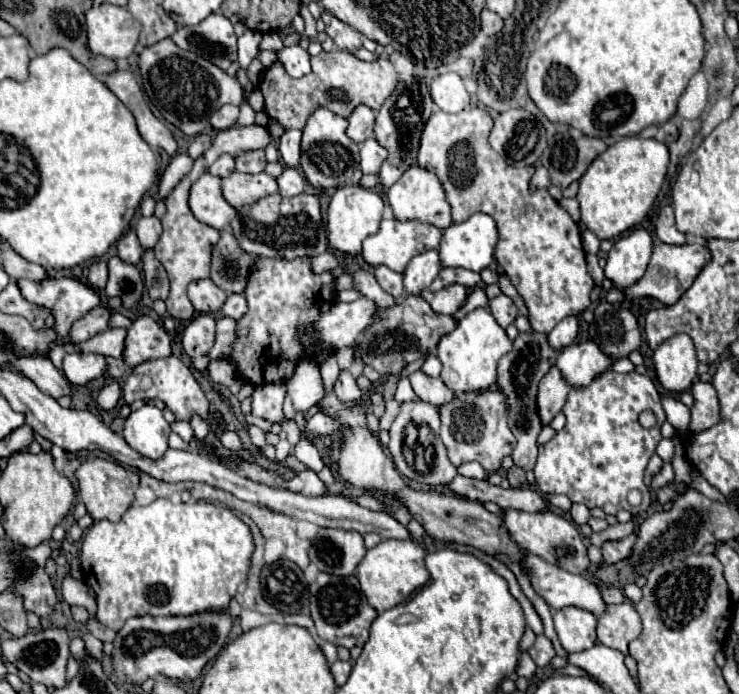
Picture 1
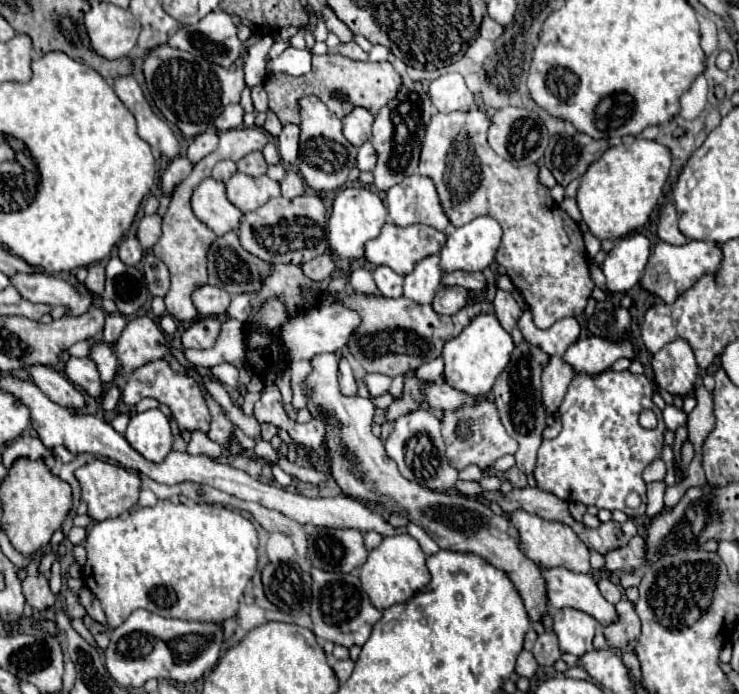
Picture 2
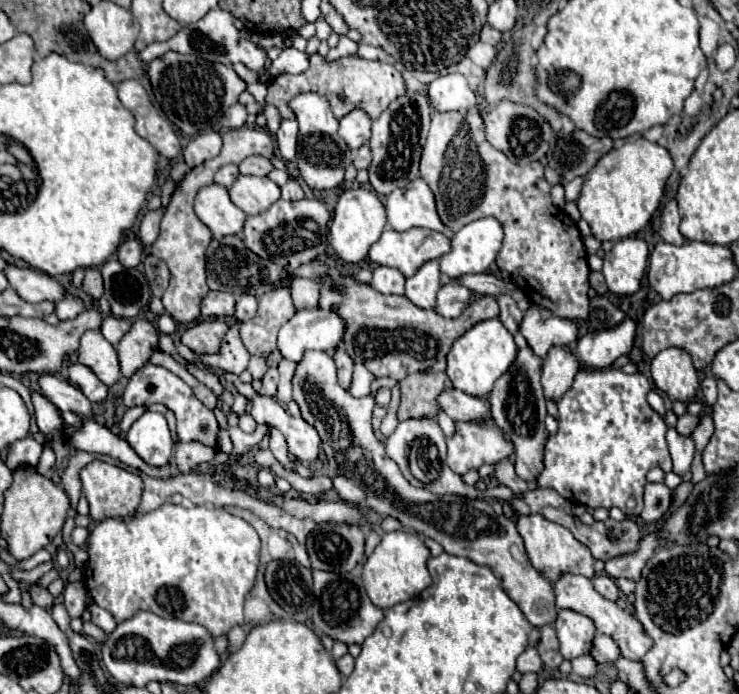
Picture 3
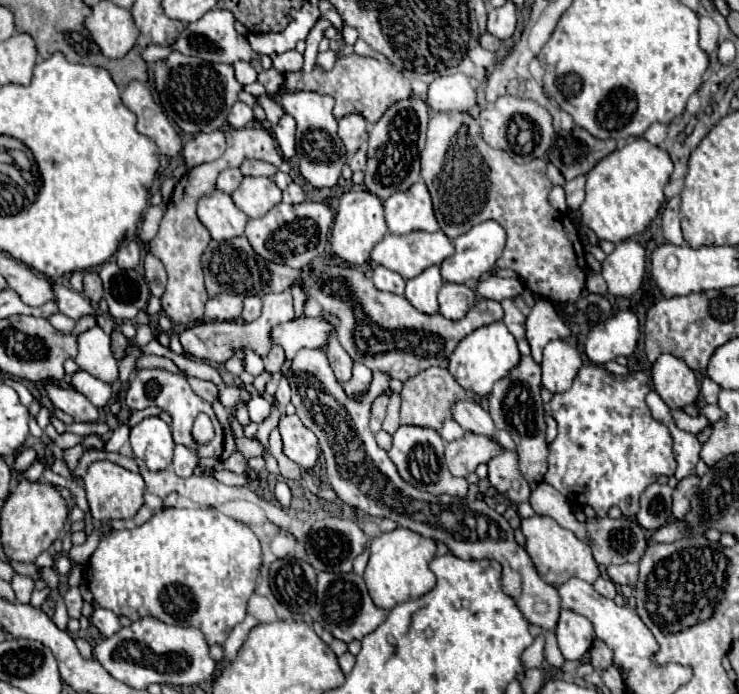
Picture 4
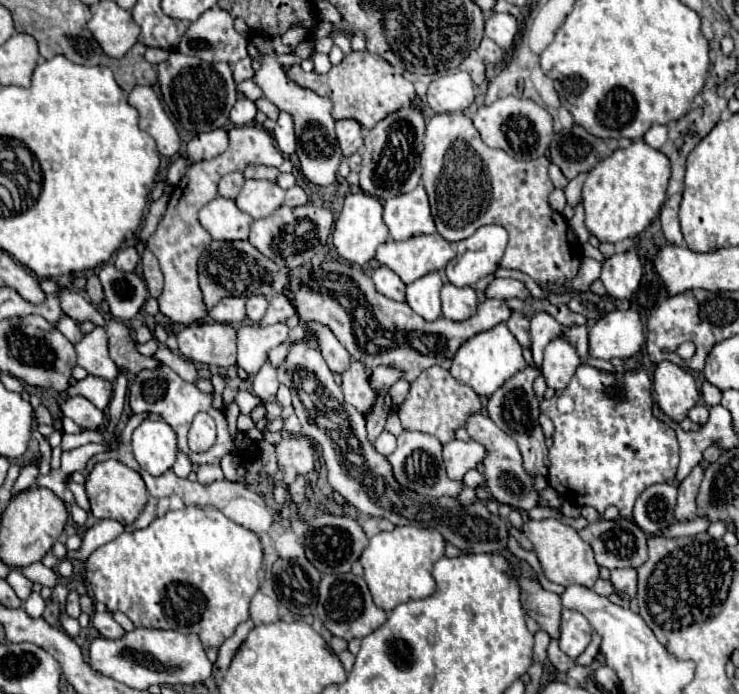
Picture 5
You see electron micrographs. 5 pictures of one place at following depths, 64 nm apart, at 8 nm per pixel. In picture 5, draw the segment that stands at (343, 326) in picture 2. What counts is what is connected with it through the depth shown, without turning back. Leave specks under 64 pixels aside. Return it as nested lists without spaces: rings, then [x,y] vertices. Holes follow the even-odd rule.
[[[240,324],[236,328],[238,366],[242,366],[248,374],[256,374],[268,360],[268,352],[286,340],[286,334],[286,324]]]

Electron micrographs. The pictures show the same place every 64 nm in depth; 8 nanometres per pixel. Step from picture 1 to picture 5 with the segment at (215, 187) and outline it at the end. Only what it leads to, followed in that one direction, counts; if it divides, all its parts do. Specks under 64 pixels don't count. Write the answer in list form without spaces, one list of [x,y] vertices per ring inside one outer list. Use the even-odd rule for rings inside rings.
[[[214,198],[200,210],[200,224],[210,232],[214,240],[248,240],[250,226],[254,218],[242,212],[234,200],[228,198]]]

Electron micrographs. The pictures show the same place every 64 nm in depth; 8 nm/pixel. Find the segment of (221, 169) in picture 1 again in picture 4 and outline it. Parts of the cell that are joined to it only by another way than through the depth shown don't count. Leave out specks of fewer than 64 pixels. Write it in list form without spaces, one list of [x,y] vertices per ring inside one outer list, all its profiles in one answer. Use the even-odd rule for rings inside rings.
[[[230,168],[230,170],[224,170],[220,176],[218,176],[218,190],[222,190],[224,194],[232,194],[240,182],[242,182],[242,172],[238,168]]]

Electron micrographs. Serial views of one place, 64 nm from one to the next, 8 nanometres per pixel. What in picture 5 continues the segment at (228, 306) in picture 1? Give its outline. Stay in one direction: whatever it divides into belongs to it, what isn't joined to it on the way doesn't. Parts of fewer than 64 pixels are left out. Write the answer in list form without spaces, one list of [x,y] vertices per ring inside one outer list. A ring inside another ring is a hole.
[[[250,296],[246,302],[246,312],[248,312],[248,320],[258,324],[262,320],[262,316],[266,314],[268,308],[268,300],[264,296]]]

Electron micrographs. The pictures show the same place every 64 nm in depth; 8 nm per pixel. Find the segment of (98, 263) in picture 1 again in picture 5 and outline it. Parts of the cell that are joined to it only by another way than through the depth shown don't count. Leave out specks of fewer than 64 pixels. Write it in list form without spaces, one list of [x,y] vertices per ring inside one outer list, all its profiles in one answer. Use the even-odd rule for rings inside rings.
[[[90,276],[90,278],[88,278],[86,292],[88,292],[88,296],[90,296],[92,304],[94,304],[94,306],[100,306],[100,302],[104,300],[104,294],[102,294],[102,284],[98,282],[98,278],[96,278],[96,276]]]

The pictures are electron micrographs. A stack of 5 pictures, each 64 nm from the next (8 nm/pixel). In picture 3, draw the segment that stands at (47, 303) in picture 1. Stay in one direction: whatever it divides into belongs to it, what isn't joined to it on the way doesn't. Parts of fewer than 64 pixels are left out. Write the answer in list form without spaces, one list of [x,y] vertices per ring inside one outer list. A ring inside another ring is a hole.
[[[8,262],[2,272],[8,278],[10,286],[18,292],[18,296],[30,304],[38,304],[44,300],[60,302],[64,298],[64,286],[44,272],[18,266],[14,262]]]

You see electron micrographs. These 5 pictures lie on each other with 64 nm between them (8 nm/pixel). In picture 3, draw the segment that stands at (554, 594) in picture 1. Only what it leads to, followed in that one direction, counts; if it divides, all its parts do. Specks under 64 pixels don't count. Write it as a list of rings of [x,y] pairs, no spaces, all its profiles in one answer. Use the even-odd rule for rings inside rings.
[[[564,574],[564,576],[554,584],[554,592],[556,592],[556,606],[558,606],[558,608],[568,608],[568,610],[574,610],[574,612],[580,612],[580,614],[588,616],[588,618],[596,624],[596,630],[598,630],[600,634],[610,636],[610,638],[618,644],[622,658],[628,658],[628,660],[634,660],[634,662],[642,662],[644,654],[652,648],[654,642],[652,642],[652,638],[646,634],[646,630],[644,630],[644,626],[638,622],[638,618],[636,618],[630,610],[620,608],[616,602],[602,598],[602,596],[594,590],[592,580],[582,578],[582,576],[576,576],[576,574]]]

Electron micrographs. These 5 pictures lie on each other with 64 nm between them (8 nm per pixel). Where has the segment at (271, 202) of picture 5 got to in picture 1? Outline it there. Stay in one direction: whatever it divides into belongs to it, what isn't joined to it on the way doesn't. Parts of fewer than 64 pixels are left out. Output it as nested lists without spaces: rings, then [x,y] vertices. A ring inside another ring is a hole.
[[[232,172],[228,178],[222,180],[222,192],[228,204],[232,204],[234,208],[242,208],[258,202],[260,198],[276,194],[278,184],[266,172],[262,174]]]

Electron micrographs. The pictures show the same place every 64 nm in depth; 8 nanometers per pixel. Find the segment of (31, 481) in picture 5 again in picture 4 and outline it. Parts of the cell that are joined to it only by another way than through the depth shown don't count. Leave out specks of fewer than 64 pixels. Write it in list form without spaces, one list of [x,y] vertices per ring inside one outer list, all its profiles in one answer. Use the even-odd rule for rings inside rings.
[[[37,460],[29,468],[20,472],[20,476],[23,479],[26,479],[32,482],[37,482],[41,478],[43,471],[47,466],[48,465],[46,461]]]

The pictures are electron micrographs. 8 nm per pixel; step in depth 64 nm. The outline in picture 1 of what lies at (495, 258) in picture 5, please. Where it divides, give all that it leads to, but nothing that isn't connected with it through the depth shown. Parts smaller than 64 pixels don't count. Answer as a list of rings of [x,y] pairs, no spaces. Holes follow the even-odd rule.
[[[474,214],[466,222],[452,224],[444,230],[442,242],[440,242],[440,264],[446,268],[466,268],[474,272],[482,272],[494,262],[494,248],[498,242],[498,228],[496,222],[488,214]]]

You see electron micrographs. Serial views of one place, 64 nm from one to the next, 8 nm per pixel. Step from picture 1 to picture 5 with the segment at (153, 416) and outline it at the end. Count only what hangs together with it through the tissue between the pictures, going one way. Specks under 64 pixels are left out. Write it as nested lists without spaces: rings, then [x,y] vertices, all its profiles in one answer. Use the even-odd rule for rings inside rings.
[[[144,420],[132,434],[132,450],[142,470],[160,476],[174,466],[176,432],[162,420]]]

